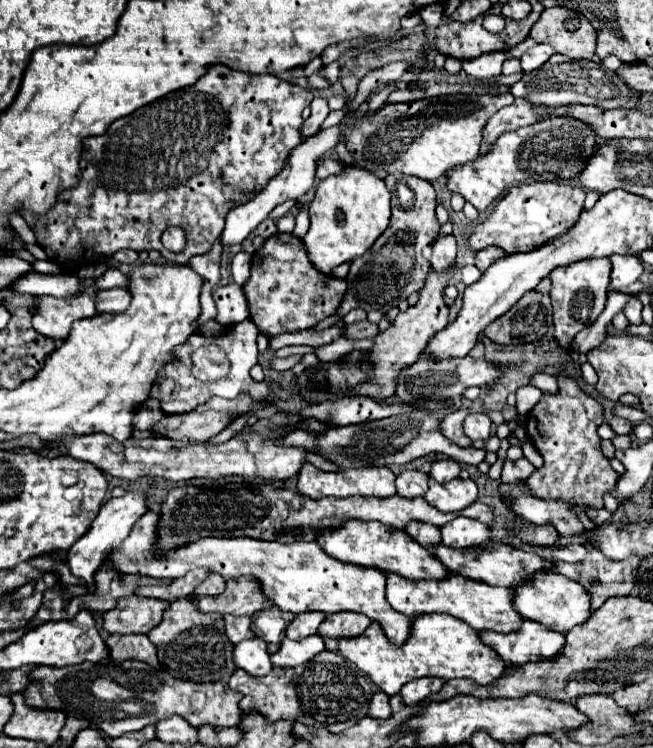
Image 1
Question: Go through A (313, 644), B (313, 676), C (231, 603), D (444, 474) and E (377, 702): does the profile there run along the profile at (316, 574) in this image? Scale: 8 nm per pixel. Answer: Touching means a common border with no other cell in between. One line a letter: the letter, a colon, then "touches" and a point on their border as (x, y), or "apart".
A: apart
B: apart
C: touches (260, 585)
D: apart
E: apart

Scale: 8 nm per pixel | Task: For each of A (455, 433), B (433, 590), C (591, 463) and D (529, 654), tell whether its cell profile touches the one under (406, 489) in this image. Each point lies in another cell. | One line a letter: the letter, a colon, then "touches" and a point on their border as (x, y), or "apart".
A: apart
B: apart
C: apart
D: apart

